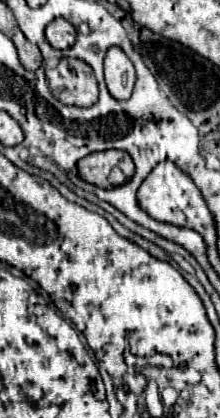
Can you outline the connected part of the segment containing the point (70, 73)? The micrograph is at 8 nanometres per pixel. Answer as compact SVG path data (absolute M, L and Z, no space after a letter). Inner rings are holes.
M63 57L55 67L45 69L51 93L65 105L91 107L97 103L97 81L93 69L81 59Z

